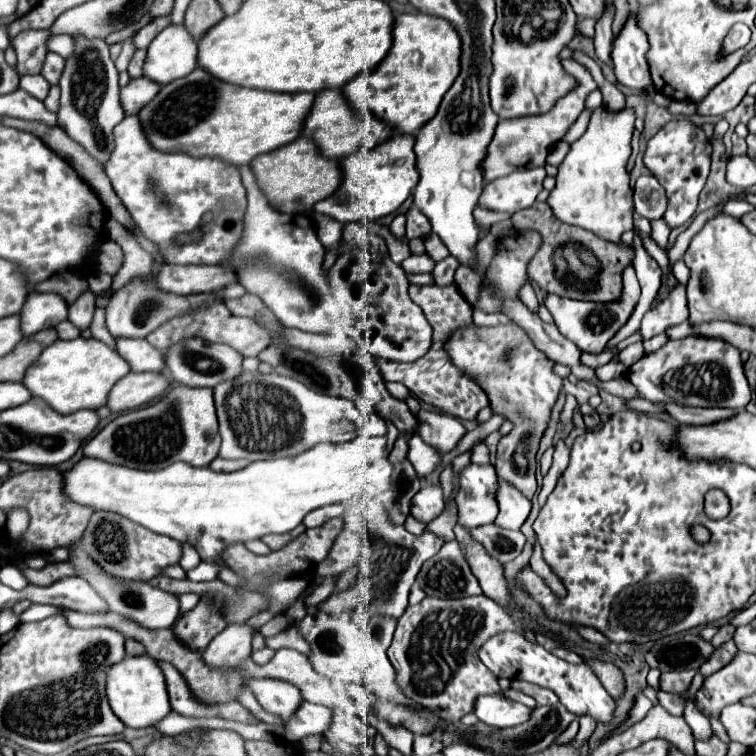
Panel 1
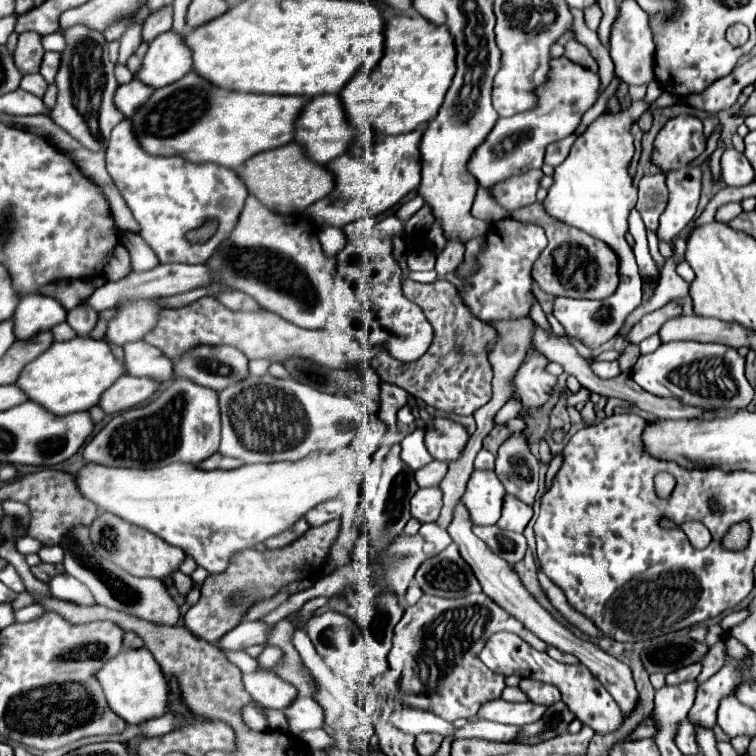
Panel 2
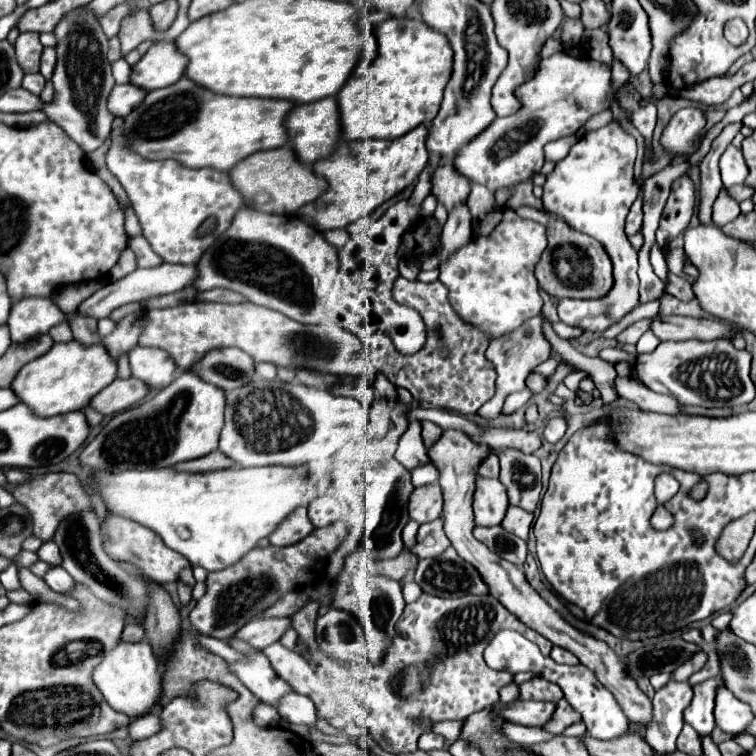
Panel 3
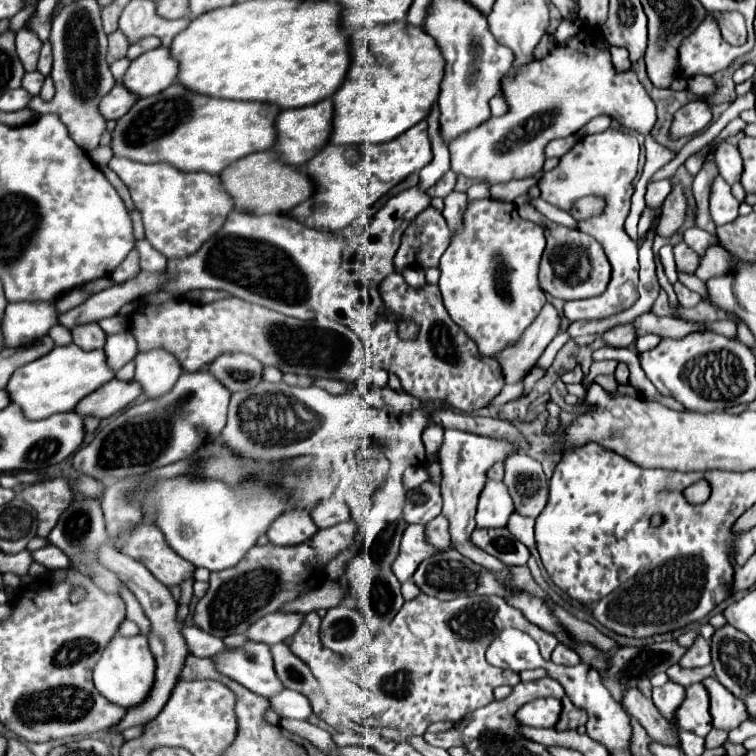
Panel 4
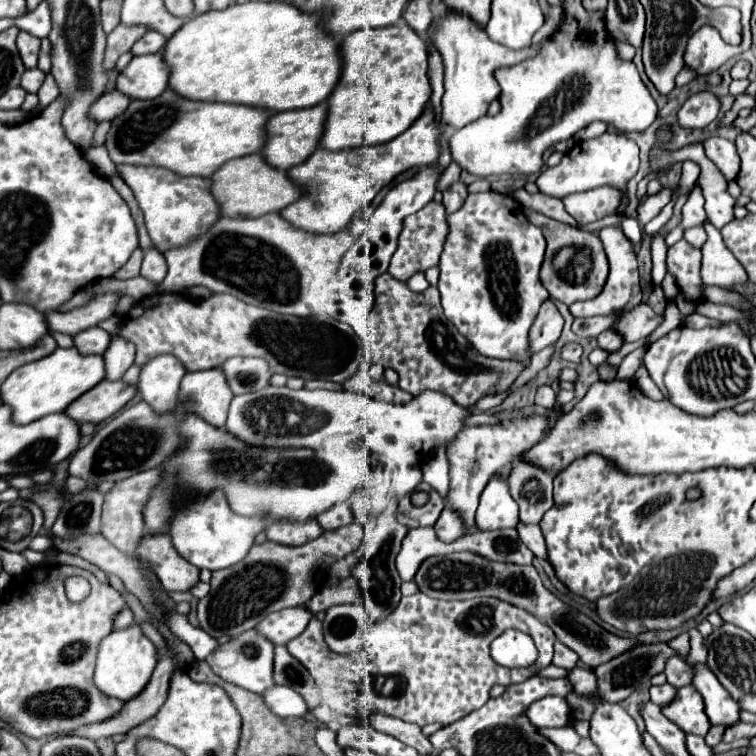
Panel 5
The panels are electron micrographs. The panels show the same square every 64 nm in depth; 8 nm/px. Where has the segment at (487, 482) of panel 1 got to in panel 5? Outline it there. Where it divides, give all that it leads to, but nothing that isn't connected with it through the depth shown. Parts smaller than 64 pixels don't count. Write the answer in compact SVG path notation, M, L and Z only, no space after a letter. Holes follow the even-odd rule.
M492 478L484 494L480 496L478 506L478 528L480 530L500 530L500 528L516 528L520 522L518 504L512 500L508 492L508 484L504 480Z

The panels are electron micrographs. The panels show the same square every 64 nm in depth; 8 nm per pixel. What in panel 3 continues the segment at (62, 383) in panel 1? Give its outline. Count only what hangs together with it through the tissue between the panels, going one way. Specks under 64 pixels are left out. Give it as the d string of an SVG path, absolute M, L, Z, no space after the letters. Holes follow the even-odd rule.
M74 340L68 344L54 344L44 356L22 366L10 384L14 394L24 402L36 416L48 418L56 414L66 414L82 410L94 394L106 388L116 378L116 362L110 358L102 344L82 346Z

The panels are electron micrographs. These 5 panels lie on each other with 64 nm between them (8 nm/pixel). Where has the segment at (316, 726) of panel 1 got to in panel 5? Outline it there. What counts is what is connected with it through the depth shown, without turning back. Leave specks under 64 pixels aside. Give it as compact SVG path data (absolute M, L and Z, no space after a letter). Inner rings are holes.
M278 684L270 686L268 690L264 690L262 700L270 708L270 712L274 712L276 716L282 716L282 718L304 716L308 712L302 696L286 686L278 686Z

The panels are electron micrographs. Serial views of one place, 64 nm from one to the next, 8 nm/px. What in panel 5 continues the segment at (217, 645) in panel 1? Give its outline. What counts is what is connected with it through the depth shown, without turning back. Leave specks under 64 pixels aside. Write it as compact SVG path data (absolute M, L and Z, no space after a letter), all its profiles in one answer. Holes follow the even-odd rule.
M304 606L284 608L264 618L262 624L256 626L256 630L264 634L268 640L272 640L274 644L288 644L290 640L294 640L304 632L310 620L312 620L312 612Z

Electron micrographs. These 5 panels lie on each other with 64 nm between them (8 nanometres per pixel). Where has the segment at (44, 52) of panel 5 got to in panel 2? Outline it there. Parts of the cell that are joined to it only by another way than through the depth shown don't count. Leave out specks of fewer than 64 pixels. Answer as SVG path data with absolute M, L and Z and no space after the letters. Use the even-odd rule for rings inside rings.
M46 52L44 54L44 60L42 60L42 68L40 68L40 74L44 76L44 80L50 84L54 82L54 76L58 72L58 66L60 66L60 54L58 52Z

